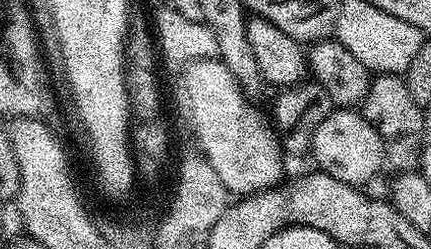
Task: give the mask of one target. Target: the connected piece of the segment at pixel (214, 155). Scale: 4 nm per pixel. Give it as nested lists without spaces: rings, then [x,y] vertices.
[[[209,58],[192,62],[186,70],[186,98],[190,101],[190,118],[194,121],[197,149],[216,168],[216,176],[224,180],[231,195],[261,194],[283,181],[282,143],[271,123],[262,119],[255,103],[247,98],[236,76],[228,72],[221,60]]]

